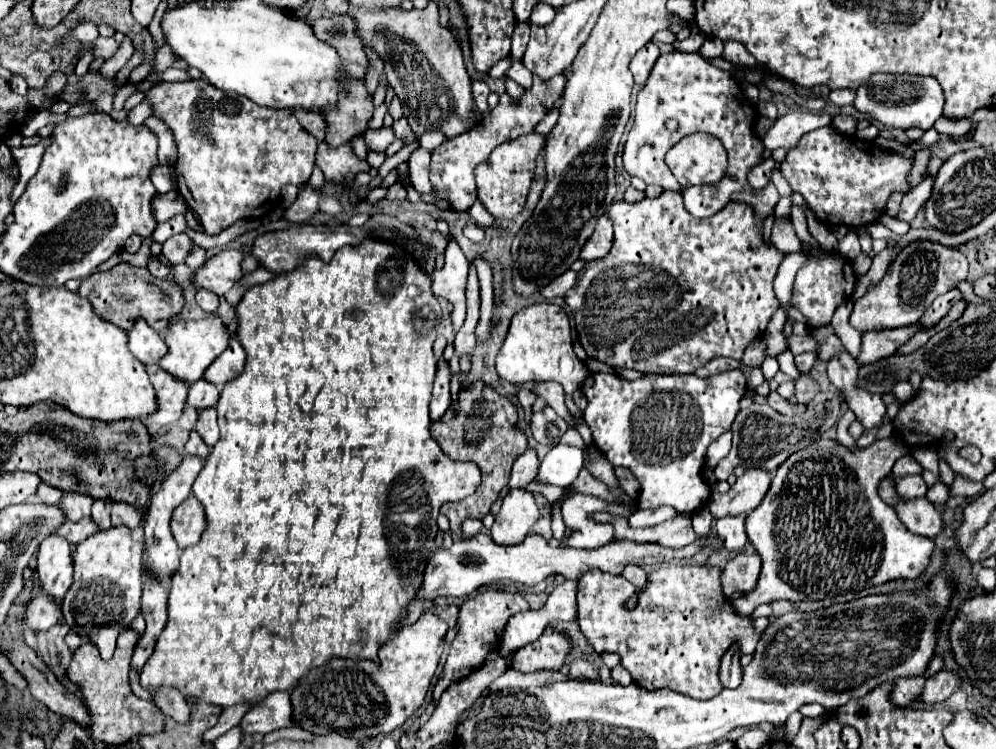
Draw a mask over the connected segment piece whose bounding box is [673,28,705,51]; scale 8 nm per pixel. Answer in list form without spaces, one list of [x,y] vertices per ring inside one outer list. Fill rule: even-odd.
[[[698,28],[691,31],[691,36],[683,41],[676,41],[673,44],[675,50],[699,50],[705,41],[705,35]]]

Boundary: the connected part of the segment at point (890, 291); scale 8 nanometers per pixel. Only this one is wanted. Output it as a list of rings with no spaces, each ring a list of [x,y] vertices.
[[[925,241],[923,245],[911,245],[911,249],[905,249],[893,261],[883,281],[877,287],[871,287],[865,297],[855,301],[849,323],[861,333],[915,325],[939,295],[955,289],[963,279],[967,279],[967,259],[959,249],[931,241]]]

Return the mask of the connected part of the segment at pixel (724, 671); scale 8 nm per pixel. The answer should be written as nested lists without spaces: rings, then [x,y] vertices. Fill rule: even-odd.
[[[731,647],[723,659],[721,659],[721,671],[719,671],[719,677],[721,677],[721,683],[727,685],[727,687],[735,687],[741,683],[743,679],[743,667],[739,663],[739,647]]]

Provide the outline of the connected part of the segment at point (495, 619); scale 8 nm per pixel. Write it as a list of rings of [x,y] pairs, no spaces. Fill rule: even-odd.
[[[485,591],[485,593],[477,593],[475,597],[469,597],[461,607],[459,607],[459,625],[457,625],[457,637],[451,643],[451,651],[449,657],[445,661],[443,673],[433,689],[433,701],[437,703],[441,693],[457,683],[459,679],[463,679],[465,675],[469,675],[471,671],[475,671],[479,665],[483,665],[485,655],[489,645],[495,645],[501,639],[501,633],[505,629],[507,623],[507,615],[515,615],[519,611],[527,611],[529,605],[527,601],[519,595],[519,593],[507,593],[507,591]]]

